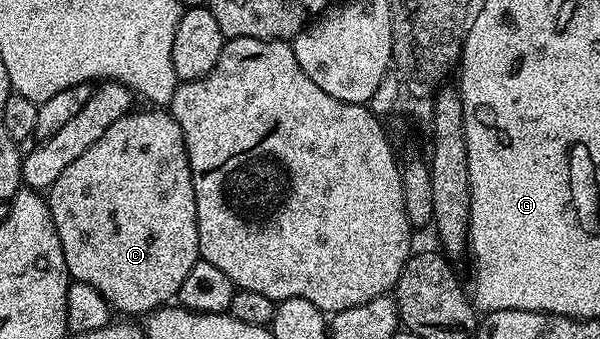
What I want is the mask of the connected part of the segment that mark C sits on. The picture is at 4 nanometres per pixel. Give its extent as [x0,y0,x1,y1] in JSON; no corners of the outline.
[46,107,201,315]

